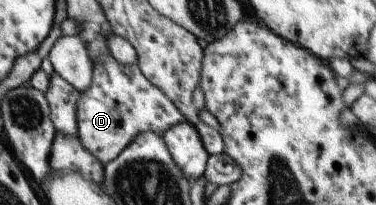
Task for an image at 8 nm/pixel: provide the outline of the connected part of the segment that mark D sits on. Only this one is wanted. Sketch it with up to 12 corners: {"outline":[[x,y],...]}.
{"outline":[[111,54],[77,102],[77,137],[102,165],[138,134],[187,119]]}

